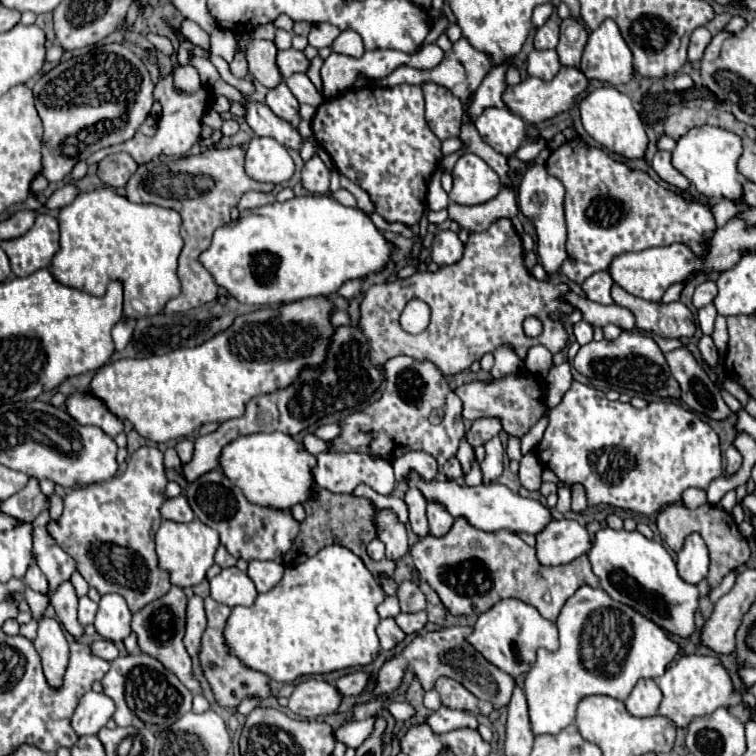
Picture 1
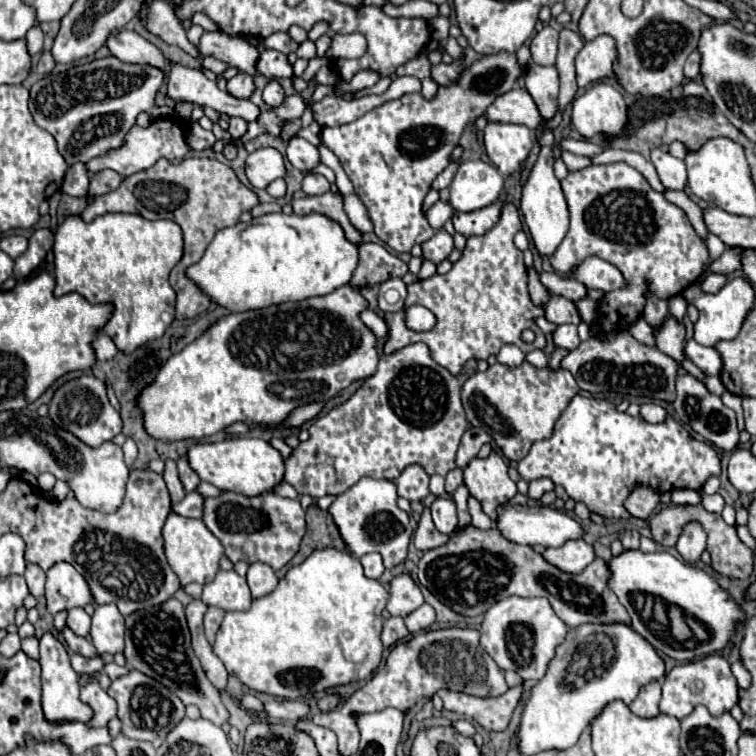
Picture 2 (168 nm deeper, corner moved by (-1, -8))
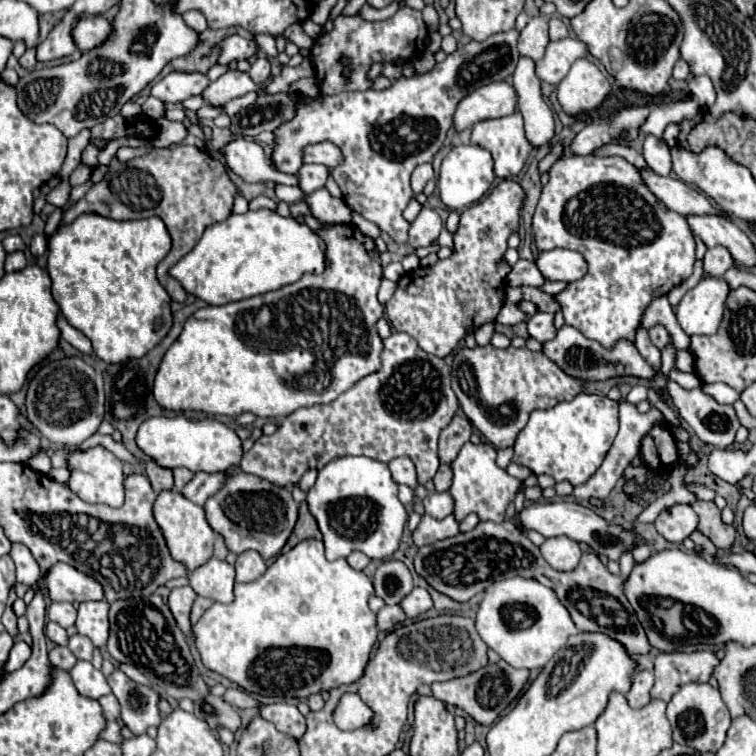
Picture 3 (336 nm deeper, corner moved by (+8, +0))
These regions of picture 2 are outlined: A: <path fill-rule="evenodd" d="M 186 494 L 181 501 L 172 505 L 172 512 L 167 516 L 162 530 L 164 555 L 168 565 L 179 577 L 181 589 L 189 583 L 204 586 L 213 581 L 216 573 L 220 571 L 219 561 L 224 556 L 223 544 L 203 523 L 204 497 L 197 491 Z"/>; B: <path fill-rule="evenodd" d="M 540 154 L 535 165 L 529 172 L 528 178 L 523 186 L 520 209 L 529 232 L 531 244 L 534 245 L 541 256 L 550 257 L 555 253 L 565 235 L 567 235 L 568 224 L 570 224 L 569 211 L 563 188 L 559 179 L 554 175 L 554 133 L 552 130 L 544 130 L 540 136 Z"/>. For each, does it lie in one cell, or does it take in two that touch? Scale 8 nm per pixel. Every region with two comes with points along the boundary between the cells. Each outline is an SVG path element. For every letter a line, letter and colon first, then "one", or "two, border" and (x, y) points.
A: two, border (172, 512), (186, 517), (201, 518)
B: one

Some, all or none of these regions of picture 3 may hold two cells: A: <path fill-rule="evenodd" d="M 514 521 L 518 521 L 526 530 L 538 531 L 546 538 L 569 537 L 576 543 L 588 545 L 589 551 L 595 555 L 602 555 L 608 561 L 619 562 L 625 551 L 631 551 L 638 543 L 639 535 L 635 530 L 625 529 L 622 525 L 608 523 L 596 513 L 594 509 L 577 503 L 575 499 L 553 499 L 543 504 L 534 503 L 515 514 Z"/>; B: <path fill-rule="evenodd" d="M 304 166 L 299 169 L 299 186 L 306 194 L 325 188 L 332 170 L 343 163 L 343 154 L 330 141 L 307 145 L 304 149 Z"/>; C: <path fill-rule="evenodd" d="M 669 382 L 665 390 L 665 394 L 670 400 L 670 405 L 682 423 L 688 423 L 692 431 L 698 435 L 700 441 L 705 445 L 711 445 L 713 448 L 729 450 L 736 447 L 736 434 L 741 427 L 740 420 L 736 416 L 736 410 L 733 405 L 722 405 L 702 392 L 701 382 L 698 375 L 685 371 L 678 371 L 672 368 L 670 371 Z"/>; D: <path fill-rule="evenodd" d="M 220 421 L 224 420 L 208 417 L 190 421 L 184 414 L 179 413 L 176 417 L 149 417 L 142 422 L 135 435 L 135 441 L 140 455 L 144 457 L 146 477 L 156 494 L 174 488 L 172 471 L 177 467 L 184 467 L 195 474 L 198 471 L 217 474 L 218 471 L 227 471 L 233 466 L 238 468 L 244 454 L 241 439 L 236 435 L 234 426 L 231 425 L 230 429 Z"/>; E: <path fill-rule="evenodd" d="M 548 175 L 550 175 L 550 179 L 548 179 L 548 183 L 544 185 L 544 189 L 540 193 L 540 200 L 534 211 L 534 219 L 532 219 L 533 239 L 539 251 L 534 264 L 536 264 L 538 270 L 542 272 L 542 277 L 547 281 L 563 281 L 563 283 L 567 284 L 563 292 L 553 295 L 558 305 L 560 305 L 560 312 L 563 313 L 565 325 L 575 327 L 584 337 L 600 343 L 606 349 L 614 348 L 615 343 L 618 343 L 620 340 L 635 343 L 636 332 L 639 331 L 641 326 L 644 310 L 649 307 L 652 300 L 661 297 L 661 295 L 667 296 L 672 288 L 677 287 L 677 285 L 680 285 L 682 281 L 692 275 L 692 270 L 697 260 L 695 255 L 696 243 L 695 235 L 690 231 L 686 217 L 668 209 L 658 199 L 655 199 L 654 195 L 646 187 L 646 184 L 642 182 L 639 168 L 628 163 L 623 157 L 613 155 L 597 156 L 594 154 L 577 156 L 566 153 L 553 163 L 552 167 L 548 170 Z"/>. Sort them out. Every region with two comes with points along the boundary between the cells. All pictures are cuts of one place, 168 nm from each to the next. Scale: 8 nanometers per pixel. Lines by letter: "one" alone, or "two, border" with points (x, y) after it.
A: one
B: two, border (304, 164), (320, 163), (331, 170)
C: two, border (669, 380), (671, 379), (689, 390), (693, 387), (700, 388)
D: two, border (144, 458), (149, 457), (160, 466), (172, 470)
E: two, border (539, 251), (555, 247), (570, 248), (583, 257), (587, 270), (581, 277), (567, 284)

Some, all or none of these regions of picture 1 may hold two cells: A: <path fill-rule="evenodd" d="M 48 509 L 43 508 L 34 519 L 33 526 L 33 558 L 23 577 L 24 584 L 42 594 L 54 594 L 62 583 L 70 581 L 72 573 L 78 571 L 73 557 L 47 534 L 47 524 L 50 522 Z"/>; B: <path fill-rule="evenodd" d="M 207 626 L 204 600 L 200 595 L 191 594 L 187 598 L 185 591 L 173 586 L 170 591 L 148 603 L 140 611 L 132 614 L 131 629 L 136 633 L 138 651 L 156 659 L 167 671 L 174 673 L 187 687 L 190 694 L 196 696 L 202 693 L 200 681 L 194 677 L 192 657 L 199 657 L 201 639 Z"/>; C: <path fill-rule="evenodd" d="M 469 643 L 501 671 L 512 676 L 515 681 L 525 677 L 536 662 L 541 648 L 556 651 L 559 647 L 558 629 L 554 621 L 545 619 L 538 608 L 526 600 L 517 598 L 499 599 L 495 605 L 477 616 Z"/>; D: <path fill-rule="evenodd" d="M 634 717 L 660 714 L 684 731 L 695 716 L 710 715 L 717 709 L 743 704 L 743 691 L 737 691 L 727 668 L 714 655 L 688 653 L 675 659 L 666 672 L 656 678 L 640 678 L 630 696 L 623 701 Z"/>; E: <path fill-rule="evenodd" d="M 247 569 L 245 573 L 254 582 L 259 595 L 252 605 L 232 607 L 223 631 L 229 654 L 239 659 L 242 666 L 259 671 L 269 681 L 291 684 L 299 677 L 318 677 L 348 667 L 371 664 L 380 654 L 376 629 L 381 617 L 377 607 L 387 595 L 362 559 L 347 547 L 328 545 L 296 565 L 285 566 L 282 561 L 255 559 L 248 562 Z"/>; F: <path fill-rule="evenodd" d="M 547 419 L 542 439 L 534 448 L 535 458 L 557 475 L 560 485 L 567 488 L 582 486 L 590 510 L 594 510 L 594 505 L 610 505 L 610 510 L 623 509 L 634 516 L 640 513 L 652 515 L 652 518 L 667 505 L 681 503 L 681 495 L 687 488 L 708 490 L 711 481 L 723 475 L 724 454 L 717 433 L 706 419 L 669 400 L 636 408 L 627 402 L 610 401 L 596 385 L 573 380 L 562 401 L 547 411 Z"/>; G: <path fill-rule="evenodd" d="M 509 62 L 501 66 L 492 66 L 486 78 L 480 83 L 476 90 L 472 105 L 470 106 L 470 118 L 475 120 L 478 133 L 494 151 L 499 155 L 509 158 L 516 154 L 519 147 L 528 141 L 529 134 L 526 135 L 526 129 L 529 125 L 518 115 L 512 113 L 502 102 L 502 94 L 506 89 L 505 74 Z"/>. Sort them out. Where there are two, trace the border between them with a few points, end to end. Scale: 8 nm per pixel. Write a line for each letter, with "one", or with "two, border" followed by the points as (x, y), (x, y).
A: two, border (35, 561), (47, 580), (47, 590), (49, 593)
B: two, border (187, 598), (185, 629), (182, 639), (190, 658)
C: one
D: two, border (656, 680), (655, 683), (662, 693), (657, 709), (658, 713)
E: two, border (285, 566), (280, 580), (269, 590), (259, 594)
F: one
G: two, border (504, 108), (486, 108), (474, 119)

